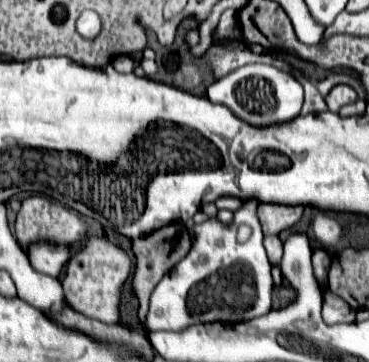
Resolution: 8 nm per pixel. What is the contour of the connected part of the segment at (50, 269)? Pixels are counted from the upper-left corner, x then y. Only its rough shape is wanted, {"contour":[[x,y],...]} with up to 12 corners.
{"contour":[[49,241],[27,247],[27,259],[39,273],[57,277],[71,247]]}

